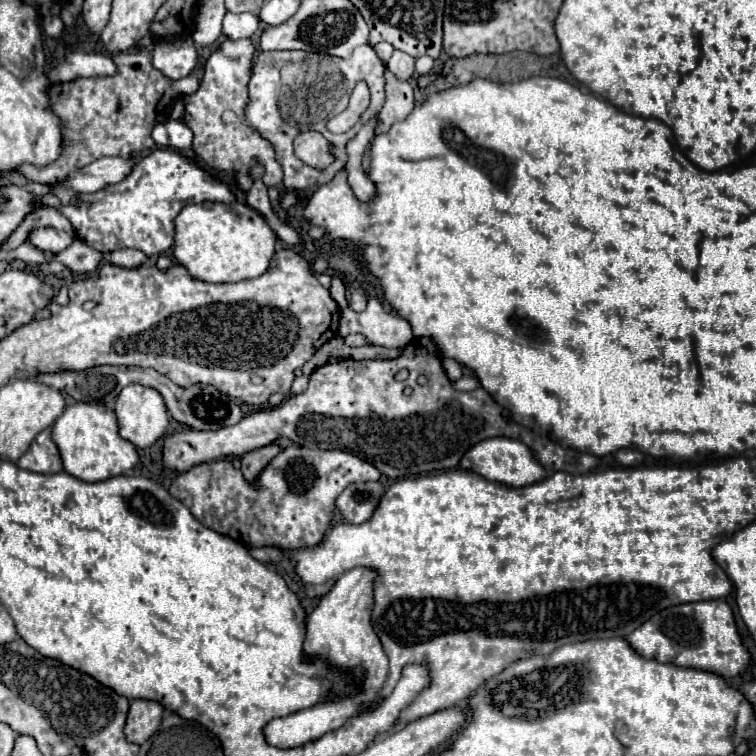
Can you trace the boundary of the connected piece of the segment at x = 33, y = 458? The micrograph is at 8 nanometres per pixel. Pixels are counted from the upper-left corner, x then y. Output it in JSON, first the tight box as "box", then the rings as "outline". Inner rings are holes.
{"box":[16,428,62,474],"outline":[[[50,428],[40,432],[30,444],[28,452],[16,462],[22,470],[40,472],[40,474],[56,474],[62,472],[62,460],[56,444],[50,438]]]}

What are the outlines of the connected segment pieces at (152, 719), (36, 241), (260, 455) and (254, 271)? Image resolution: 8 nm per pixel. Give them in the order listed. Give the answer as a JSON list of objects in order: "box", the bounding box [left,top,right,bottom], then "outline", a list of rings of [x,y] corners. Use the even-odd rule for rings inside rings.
[{"box":[124,700,164,744],"outline":[[[132,700],[128,720],[124,726],[126,740],[132,744],[144,744],[160,726],[164,708],[152,700]]]},{"box":[28,226,72,254],"outline":[[[46,226],[46,228],[34,228],[34,230],[30,230],[28,242],[34,244],[42,252],[56,254],[56,252],[64,250],[66,246],[70,246],[72,238],[66,232],[62,232],[62,230]]]},{"box":[242,442,280,480],"outline":[[[274,442],[274,444],[268,444],[264,448],[256,448],[248,454],[244,454],[242,456],[242,474],[246,476],[246,480],[254,480],[264,470],[268,460],[272,460],[278,452],[280,452],[280,446]]]},{"box":[174,202,278,282],"outline":[[[202,202],[186,206],[176,218],[174,258],[204,282],[240,282],[268,270],[278,236],[266,218],[246,202]]]}]

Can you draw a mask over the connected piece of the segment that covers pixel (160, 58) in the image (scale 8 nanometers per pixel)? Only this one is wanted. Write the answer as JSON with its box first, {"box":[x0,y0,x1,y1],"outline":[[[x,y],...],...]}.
{"box":[152,36,198,80],"outline":[[[180,36],[176,40],[156,40],[152,64],[168,80],[180,80],[190,74],[196,66],[198,54],[190,36]]]}

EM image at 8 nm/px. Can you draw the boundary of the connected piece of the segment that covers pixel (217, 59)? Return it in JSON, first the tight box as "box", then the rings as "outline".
{"box":[186,38,282,190],"outline":[[[226,38],[206,60],[204,76],[200,80],[200,88],[186,96],[186,114],[188,126],[194,132],[192,148],[196,156],[212,170],[236,172],[236,186],[240,190],[248,190],[252,184],[250,166],[254,160],[264,164],[266,186],[280,186],[282,184],[282,168],[276,158],[274,146],[260,136],[256,128],[252,128],[246,120],[246,106],[250,102],[248,96],[248,82],[252,76],[252,58],[254,58],[254,42],[252,38],[230,40]]]}

